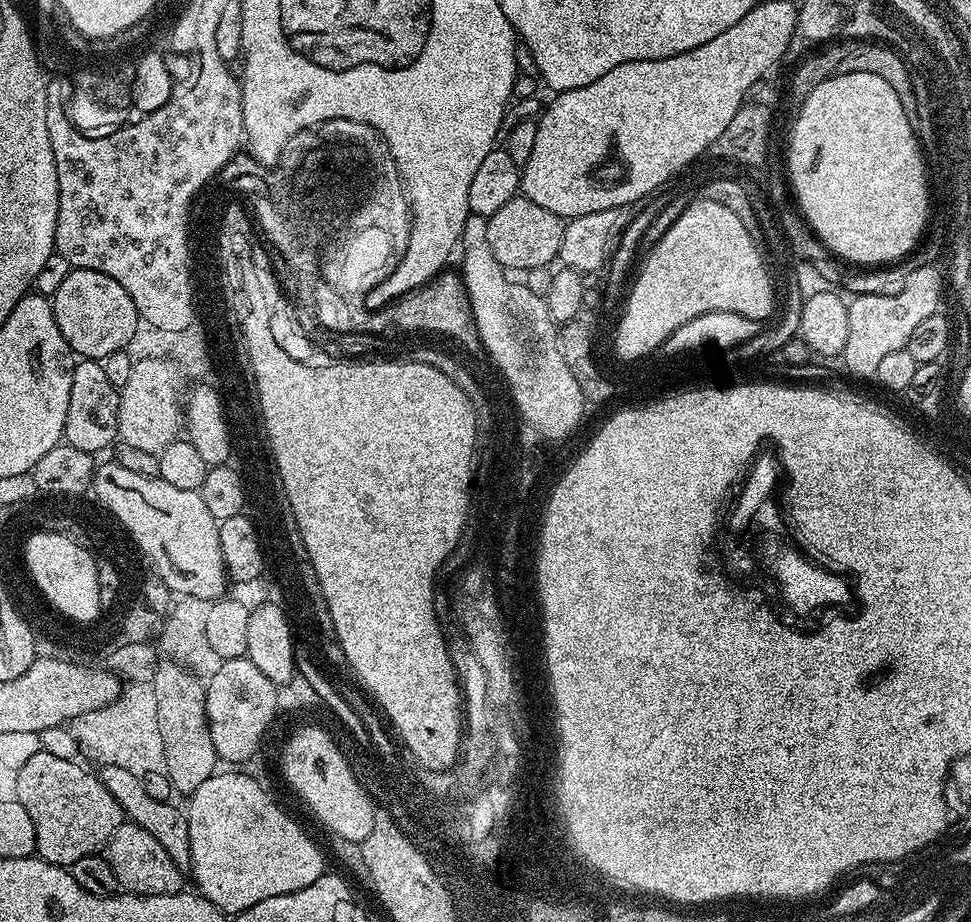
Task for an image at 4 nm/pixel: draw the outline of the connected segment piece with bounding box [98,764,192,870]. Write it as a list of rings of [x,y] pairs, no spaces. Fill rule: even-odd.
[[[104,764],[101,769],[99,769],[98,775],[102,786],[106,786],[106,790],[110,790],[110,794],[114,794],[114,802],[118,802],[118,806],[124,808],[125,817],[131,823],[142,826],[142,830],[146,830],[146,834],[154,834],[154,838],[158,838],[162,850],[166,850],[166,854],[170,854],[170,862],[174,862],[174,866],[178,866],[181,870],[191,869],[190,826],[185,809],[183,807],[175,808],[175,803],[159,800],[146,794],[143,779],[130,774],[130,770],[122,770],[122,766]]]

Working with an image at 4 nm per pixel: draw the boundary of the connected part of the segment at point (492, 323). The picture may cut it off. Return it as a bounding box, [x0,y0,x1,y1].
[462,215,586,436]

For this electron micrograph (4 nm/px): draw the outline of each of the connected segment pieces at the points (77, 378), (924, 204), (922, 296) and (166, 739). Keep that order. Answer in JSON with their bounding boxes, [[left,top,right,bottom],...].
[[64,359,120,454],[786,74,930,266],[842,263,946,377],[150,662,218,794]]

